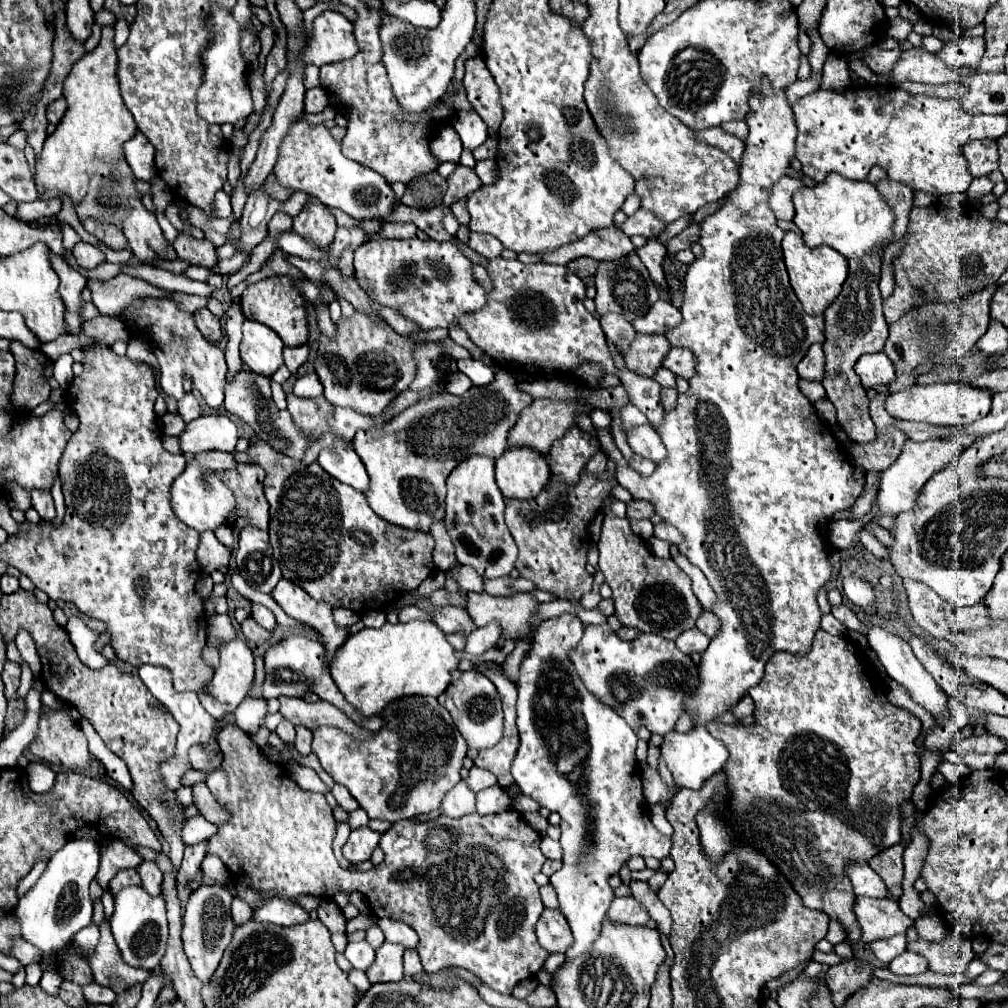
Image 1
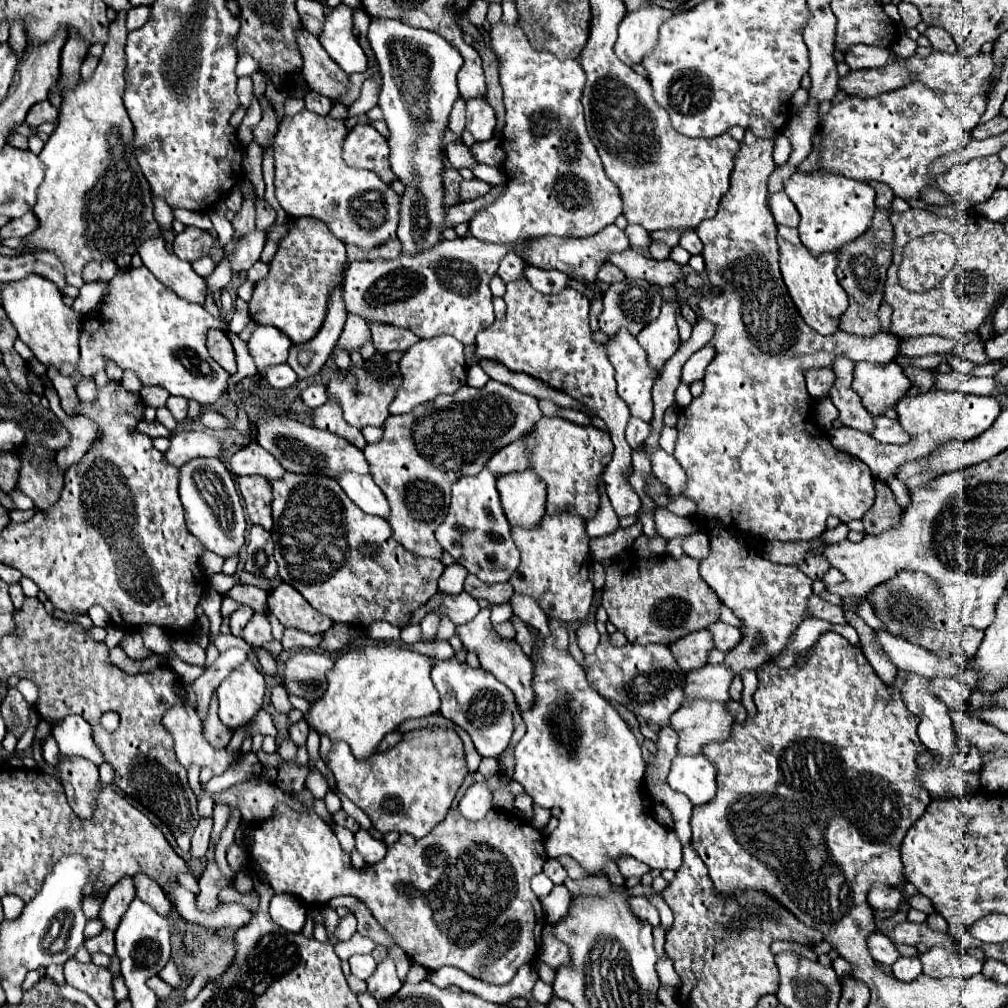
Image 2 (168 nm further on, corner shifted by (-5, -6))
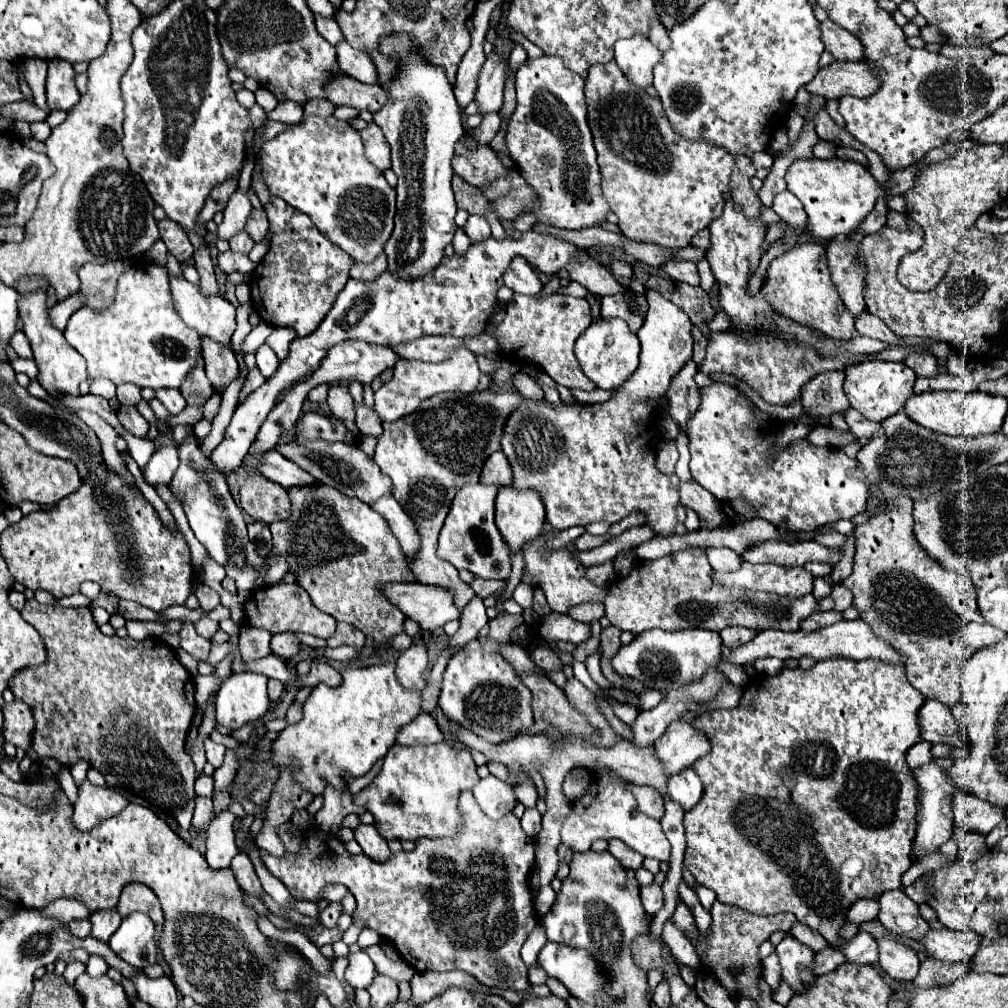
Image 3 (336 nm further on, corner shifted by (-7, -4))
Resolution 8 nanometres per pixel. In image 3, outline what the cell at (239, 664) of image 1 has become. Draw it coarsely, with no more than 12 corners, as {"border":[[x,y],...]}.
{"border":[[231,674],[217,692],[229,730],[269,710],[267,676]]}

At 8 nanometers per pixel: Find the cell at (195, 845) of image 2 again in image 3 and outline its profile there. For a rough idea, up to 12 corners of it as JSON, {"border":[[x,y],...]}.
{"border":[[195,796],[193,826],[205,828],[215,812],[211,798]]}

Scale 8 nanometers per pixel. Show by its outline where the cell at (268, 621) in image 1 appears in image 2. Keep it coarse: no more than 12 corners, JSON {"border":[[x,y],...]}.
{"border":[[255,614],[243,630],[251,646],[271,642],[271,624]]}

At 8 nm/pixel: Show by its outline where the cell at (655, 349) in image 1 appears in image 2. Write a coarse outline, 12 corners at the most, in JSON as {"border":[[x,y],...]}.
{"border":[[637,338],[607,344],[617,392],[633,416],[651,422],[659,376]]}

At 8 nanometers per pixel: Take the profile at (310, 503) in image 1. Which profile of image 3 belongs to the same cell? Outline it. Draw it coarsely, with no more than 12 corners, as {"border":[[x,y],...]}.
{"border":[[293,488],[275,522],[313,604],[375,648],[403,632],[377,584],[415,582],[371,506]]}

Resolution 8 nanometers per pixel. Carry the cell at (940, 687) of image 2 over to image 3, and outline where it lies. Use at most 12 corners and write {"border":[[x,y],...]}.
{"border":[[909,498],[855,528],[859,620],[953,706],[965,660],[1007,634],[941,568]]}

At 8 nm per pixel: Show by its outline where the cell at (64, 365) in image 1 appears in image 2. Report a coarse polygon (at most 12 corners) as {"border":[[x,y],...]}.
{"border":[[145,266],[83,316],[81,358],[217,406],[229,374],[205,348],[223,326]]}

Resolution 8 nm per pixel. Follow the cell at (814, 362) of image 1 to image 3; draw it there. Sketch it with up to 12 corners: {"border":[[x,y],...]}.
{"border":[[843,370],[803,386],[801,404],[815,424],[849,408]]}

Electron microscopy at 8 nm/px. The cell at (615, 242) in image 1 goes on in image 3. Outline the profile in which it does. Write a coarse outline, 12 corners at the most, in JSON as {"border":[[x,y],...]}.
{"border":[[667,262],[663,270],[675,280],[699,286],[695,262]]}

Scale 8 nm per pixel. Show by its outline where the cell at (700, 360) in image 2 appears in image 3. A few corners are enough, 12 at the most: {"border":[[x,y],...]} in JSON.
{"border":[[713,332],[703,374],[731,374],[787,406],[825,370],[823,358],[765,334]]}

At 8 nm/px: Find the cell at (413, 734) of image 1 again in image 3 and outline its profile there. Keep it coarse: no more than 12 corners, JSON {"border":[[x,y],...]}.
{"border":[[393,744],[355,804],[389,840],[455,836],[469,750]]}

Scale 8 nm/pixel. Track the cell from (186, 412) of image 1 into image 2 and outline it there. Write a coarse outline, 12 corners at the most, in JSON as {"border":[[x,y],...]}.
{"border":[[171,396],[167,408],[181,422],[187,418],[187,398]]}

